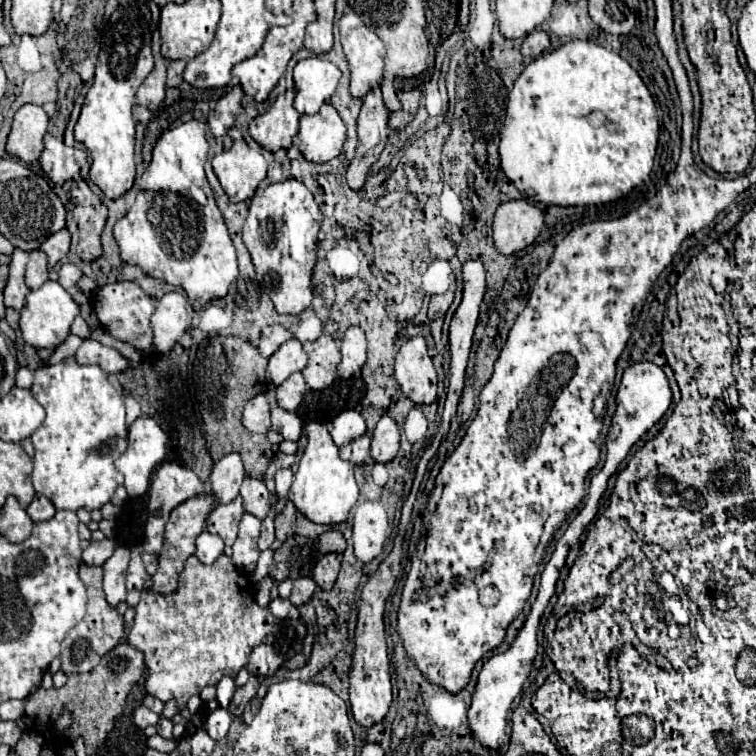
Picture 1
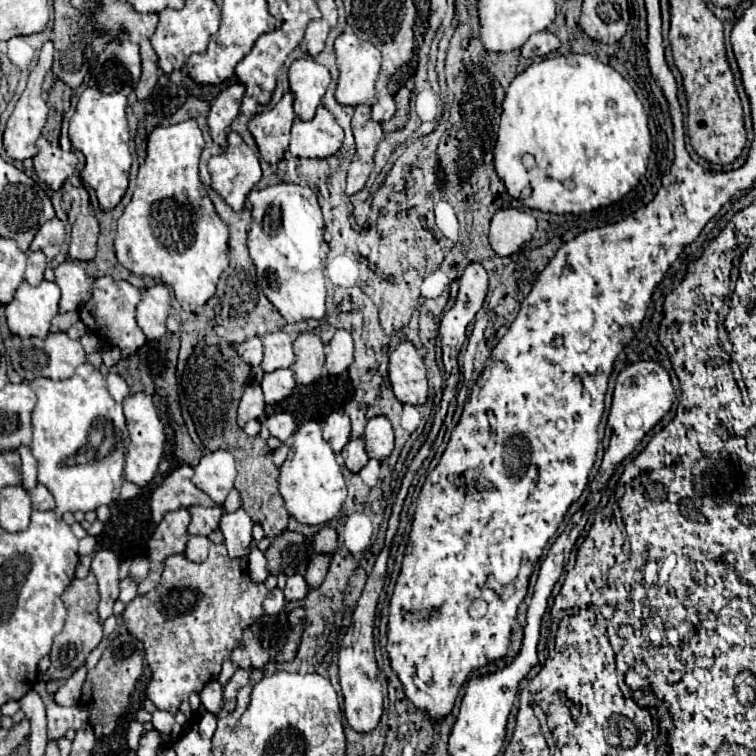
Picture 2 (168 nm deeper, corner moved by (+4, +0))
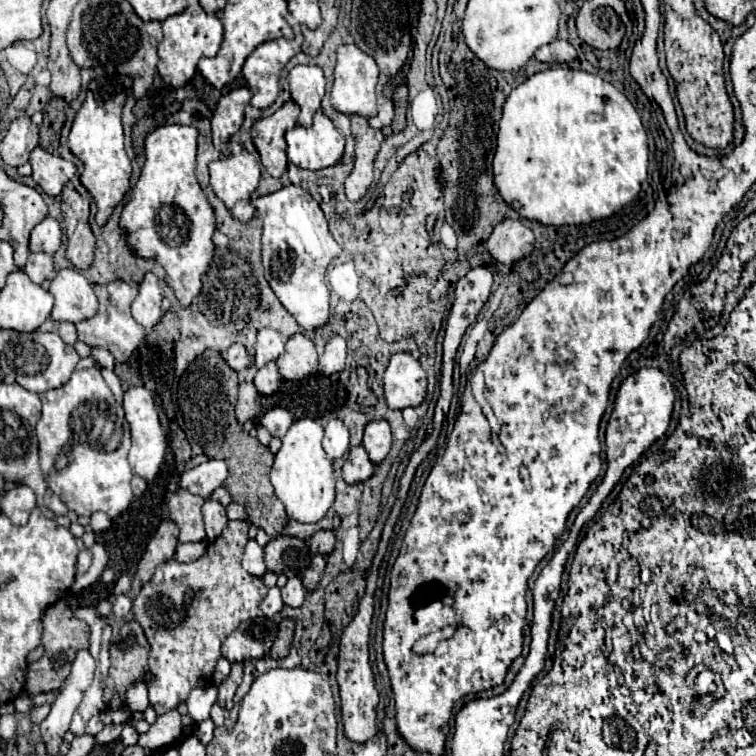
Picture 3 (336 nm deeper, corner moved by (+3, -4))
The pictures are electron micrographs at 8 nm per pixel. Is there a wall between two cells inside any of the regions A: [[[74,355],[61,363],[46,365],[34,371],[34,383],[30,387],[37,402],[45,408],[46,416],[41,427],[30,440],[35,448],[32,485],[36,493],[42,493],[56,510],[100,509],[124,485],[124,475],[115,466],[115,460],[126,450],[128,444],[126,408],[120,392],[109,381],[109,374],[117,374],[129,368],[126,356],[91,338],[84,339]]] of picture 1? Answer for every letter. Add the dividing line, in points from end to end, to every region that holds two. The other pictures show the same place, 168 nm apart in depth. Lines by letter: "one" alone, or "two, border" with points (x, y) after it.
A: two, border (74, 357), (80, 364), (98, 364), (108, 374)

